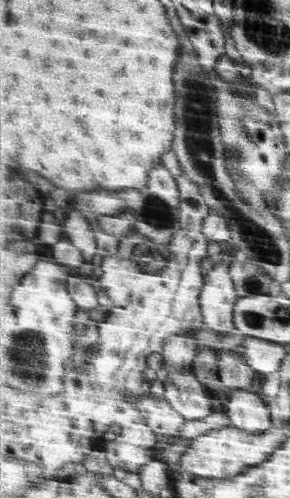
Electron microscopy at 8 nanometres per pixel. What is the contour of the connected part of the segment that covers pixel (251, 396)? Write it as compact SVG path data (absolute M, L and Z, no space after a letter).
M249 389L236 390L228 397L230 402L224 403L224 408L228 404L228 414L231 416L233 426L241 428L250 434L262 434L269 431L272 426L272 411L264 397L257 392L250 392Z

